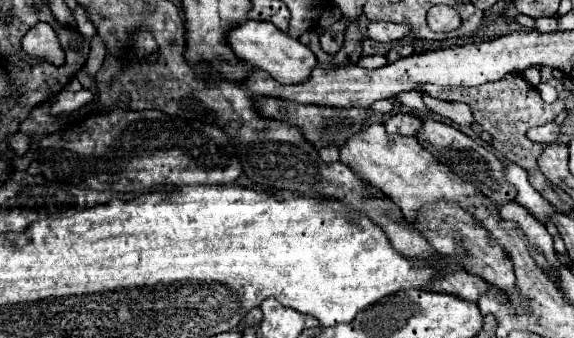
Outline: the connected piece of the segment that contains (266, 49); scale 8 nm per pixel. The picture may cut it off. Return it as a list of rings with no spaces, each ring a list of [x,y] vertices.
[[[246,21],[234,27],[228,33],[228,41],[234,53],[242,61],[266,71],[278,83],[284,83],[284,85],[296,85],[296,83],[308,81],[312,69],[316,67],[316,55],[306,45],[302,45],[298,39],[282,33],[276,25],[270,25],[266,21]]]

